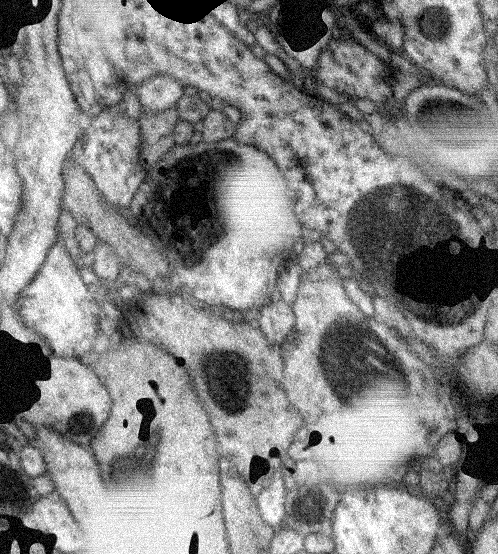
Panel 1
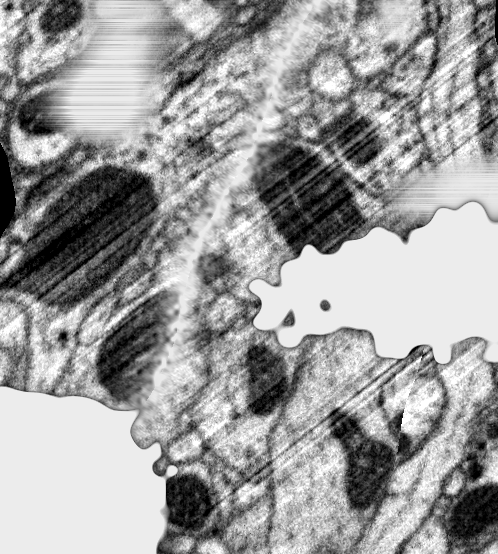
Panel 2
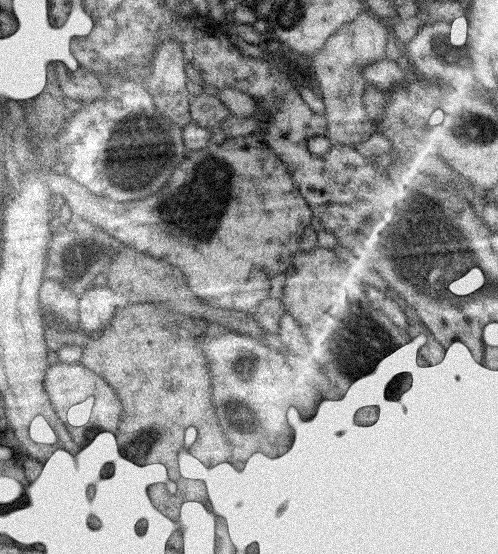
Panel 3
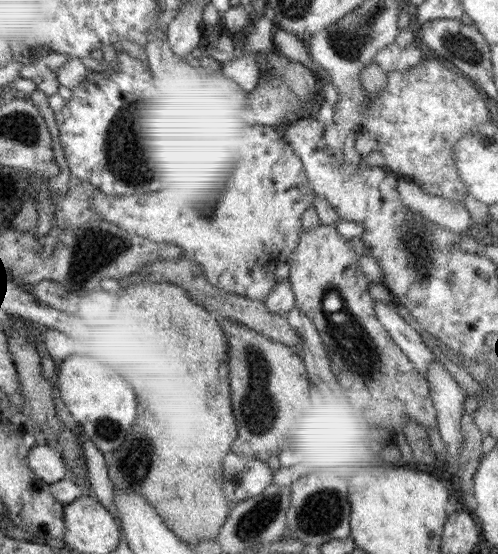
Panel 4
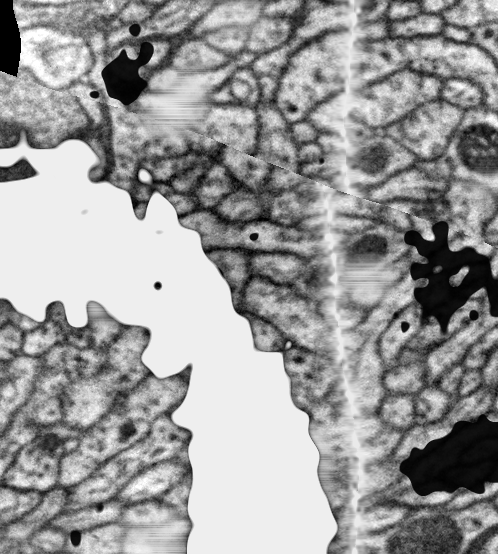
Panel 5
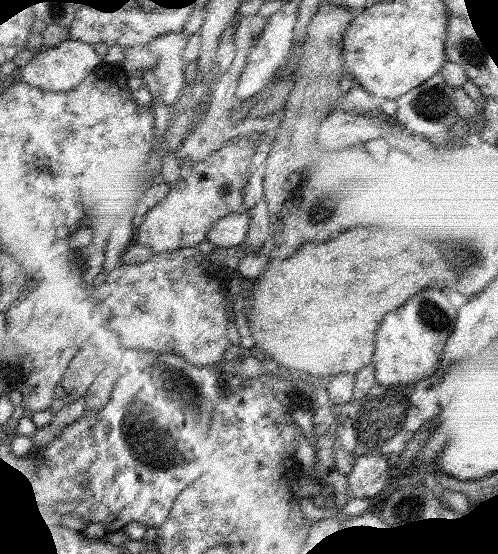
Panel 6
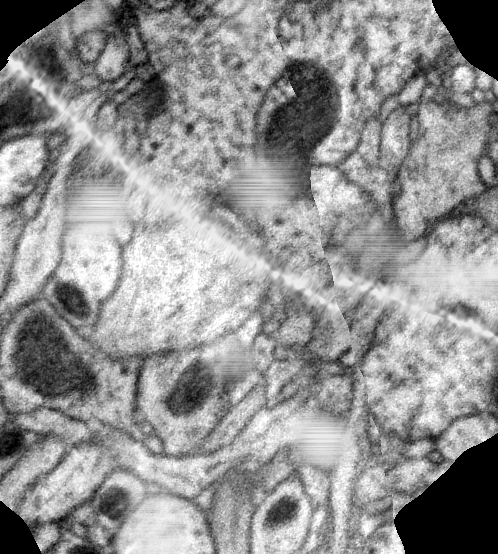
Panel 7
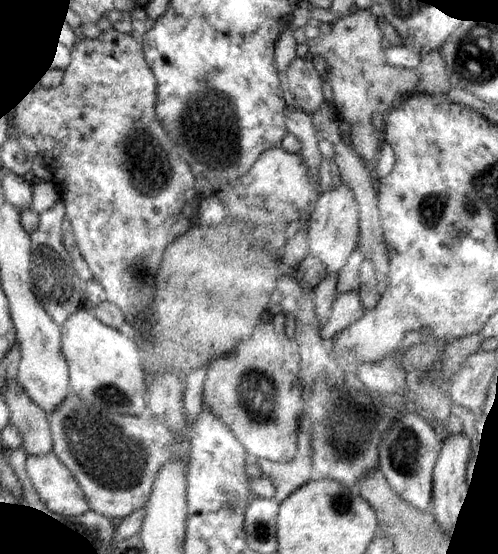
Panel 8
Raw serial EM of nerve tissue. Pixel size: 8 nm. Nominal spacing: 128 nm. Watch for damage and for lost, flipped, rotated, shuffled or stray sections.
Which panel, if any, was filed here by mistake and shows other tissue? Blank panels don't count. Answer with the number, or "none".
5

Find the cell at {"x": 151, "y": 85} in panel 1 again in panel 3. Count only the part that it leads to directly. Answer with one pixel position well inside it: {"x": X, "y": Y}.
{"x": 169, "y": 77}

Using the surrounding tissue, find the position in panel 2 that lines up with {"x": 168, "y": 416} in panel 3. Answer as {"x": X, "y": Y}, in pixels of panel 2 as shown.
{"x": 326, "y": 404}

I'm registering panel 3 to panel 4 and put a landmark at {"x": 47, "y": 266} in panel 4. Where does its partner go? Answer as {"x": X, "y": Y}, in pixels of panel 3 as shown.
{"x": 43, "y": 275}

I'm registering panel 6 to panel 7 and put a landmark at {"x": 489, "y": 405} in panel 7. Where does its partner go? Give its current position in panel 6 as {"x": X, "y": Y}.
{"x": 38, "y": 85}

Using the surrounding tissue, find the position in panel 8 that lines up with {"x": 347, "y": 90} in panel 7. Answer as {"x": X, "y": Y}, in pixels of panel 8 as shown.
{"x": 236, "y": 78}

